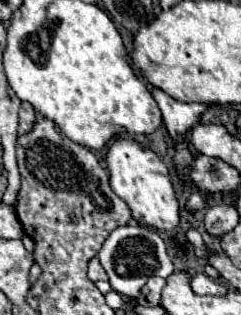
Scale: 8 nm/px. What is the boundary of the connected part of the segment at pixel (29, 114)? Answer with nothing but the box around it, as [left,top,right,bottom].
[19,102,35,134]

